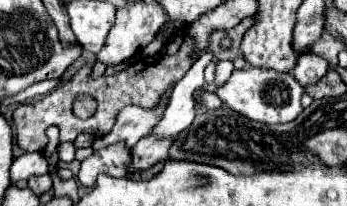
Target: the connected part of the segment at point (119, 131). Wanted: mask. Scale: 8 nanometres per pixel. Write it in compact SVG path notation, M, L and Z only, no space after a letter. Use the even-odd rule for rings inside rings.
M166 95L160 99L160 103L152 109L140 109L140 111L134 111L134 107L124 107L120 113L118 113L118 121L116 125L112 127L112 131L108 135L102 135L102 137L96 137L96 141L92 143L94 149L102 149L102 147L108 147L112 143L118 143L118 141L124 141L128 147L136 145L138 139L142 139L144 135L148 135L156 123L162 119L162 113L166 109Z

